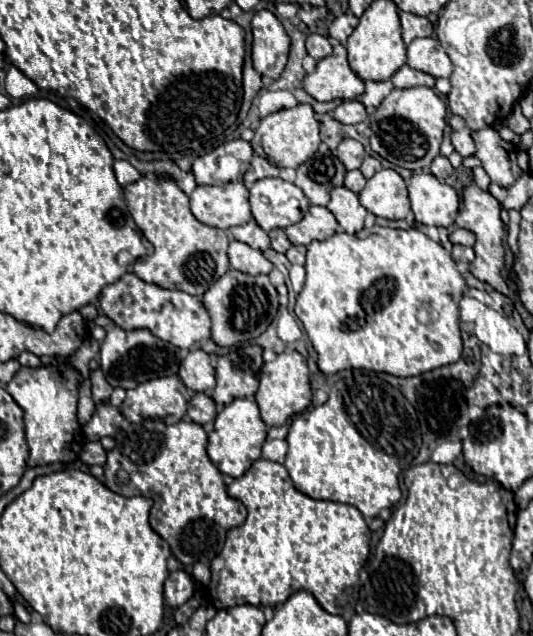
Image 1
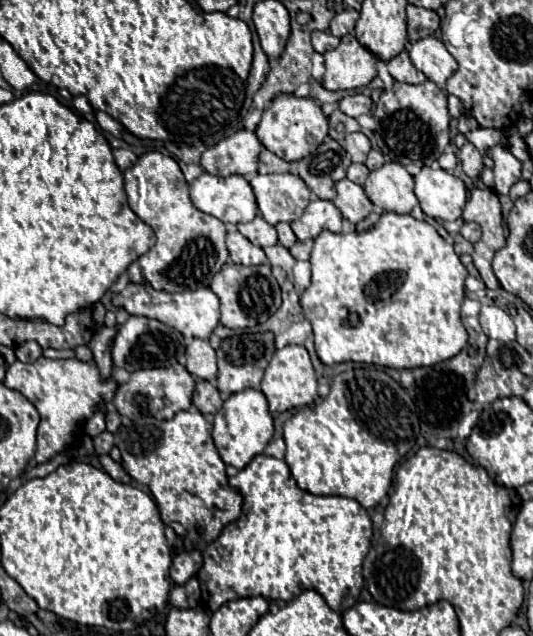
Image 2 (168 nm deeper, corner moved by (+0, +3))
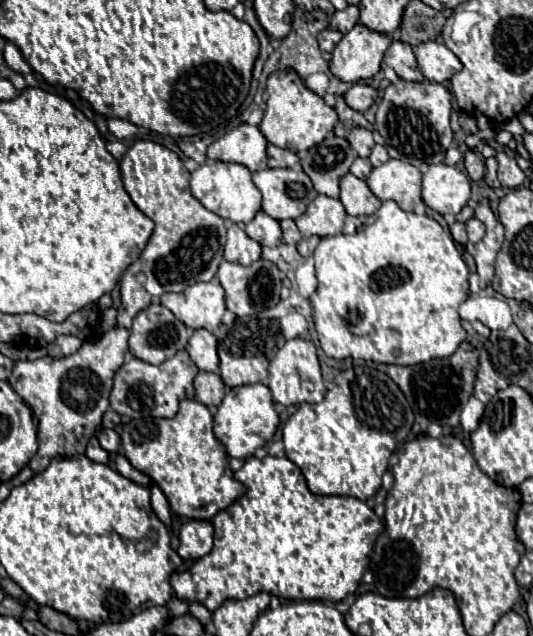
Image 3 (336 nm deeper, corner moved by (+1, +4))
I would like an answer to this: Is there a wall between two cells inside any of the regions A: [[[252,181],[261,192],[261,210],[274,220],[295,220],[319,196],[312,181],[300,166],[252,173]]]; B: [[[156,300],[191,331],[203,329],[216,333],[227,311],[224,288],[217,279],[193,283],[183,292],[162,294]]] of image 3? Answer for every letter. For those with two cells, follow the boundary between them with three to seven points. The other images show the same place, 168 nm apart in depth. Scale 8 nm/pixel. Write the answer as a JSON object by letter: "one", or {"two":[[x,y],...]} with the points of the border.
{"A":"one","B":"one"}

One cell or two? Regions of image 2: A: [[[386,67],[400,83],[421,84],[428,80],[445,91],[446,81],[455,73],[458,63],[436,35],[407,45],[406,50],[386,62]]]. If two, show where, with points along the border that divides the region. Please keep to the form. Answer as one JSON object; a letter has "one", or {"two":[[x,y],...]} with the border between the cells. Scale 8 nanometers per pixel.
{"A":{"two":[[407,49],[410,61],[427,79]]}}

